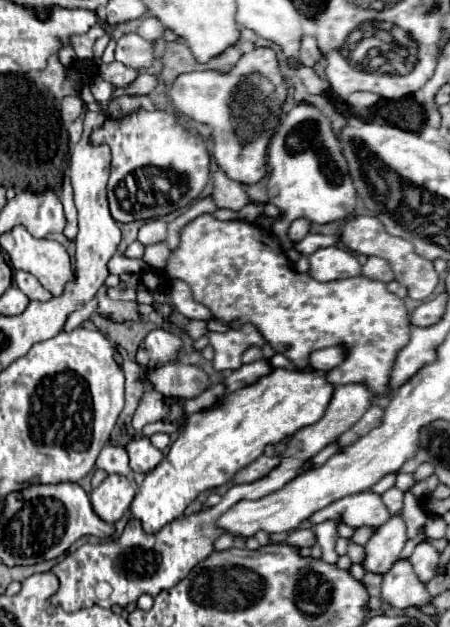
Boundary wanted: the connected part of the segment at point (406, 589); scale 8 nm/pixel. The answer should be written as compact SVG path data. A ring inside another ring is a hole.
M408 559L396 561L392 571L388 571L388 575L384 575L382 599L384 599L384 603L398 607L398 609L430 603L430 595L428 595L424 583L420 583L420 579L416 579L416 573Z

